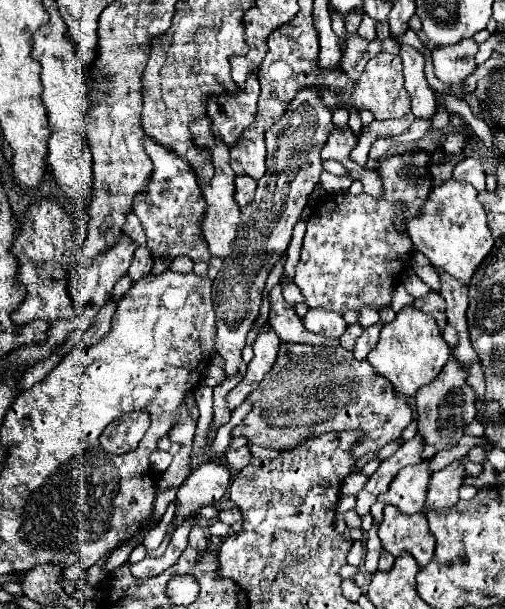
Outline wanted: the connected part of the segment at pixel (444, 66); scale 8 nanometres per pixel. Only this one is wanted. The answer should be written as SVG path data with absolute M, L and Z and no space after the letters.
M468 38L448 48L434 48L432 60L434 60L434 74L436 78L450 90L452 96L464 98L464 84L466 78L476 70L474 56L478 52L478 44Z

